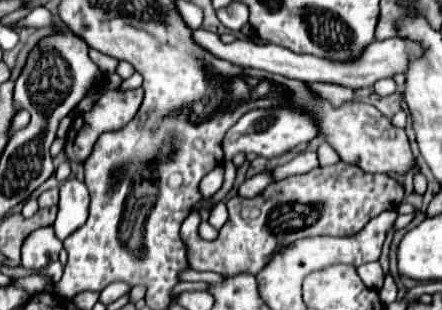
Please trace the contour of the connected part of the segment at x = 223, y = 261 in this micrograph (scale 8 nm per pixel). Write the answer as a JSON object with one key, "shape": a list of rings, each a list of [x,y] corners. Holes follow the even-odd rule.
{"shape":[[[337,162],[333,166],[319,166],[307,174],[287,176],[281,182],[273,182],[251,200],[233,196],[227,200],[231,218],[213,242],[199,238],[200,213],[192,211],[181,226],[181,240],[189,250],[189,268],[193,270],[211,270],[227,276],[241,272],[257,274],[275,254],[279,240],[281,246],[287,246],[307,236],[353,236],[371,218],[385,210],[395,210],[401,200],[403,186],[387,174],[367,174],[353,164]],[[309,208],[315,208],[321,214],[331,212],[331,224],[303,224],[301,220],[305,220]],[[301,210],[305,214],[301,214]]]}

